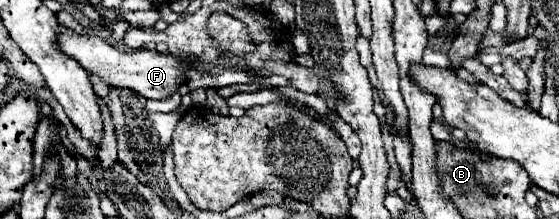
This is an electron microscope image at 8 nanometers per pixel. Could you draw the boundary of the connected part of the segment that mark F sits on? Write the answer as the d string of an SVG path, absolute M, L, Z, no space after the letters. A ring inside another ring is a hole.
M69 28L63 30L63 34L59 38L59 46L63 52L67 52L71 58L75 58L91 76L97 76L103 82L117 86L117 88L135 90L145 98L157 98L157 100L169 98L171 94L175 94L179 84L185 84L189 80L191 70L201 70L199 58L195 58L195 56L177 58L173 54L159 54L159 52L151 52L147 48L135 50L135 52L119 52L97 36L89 36L89 34L79 36Z

